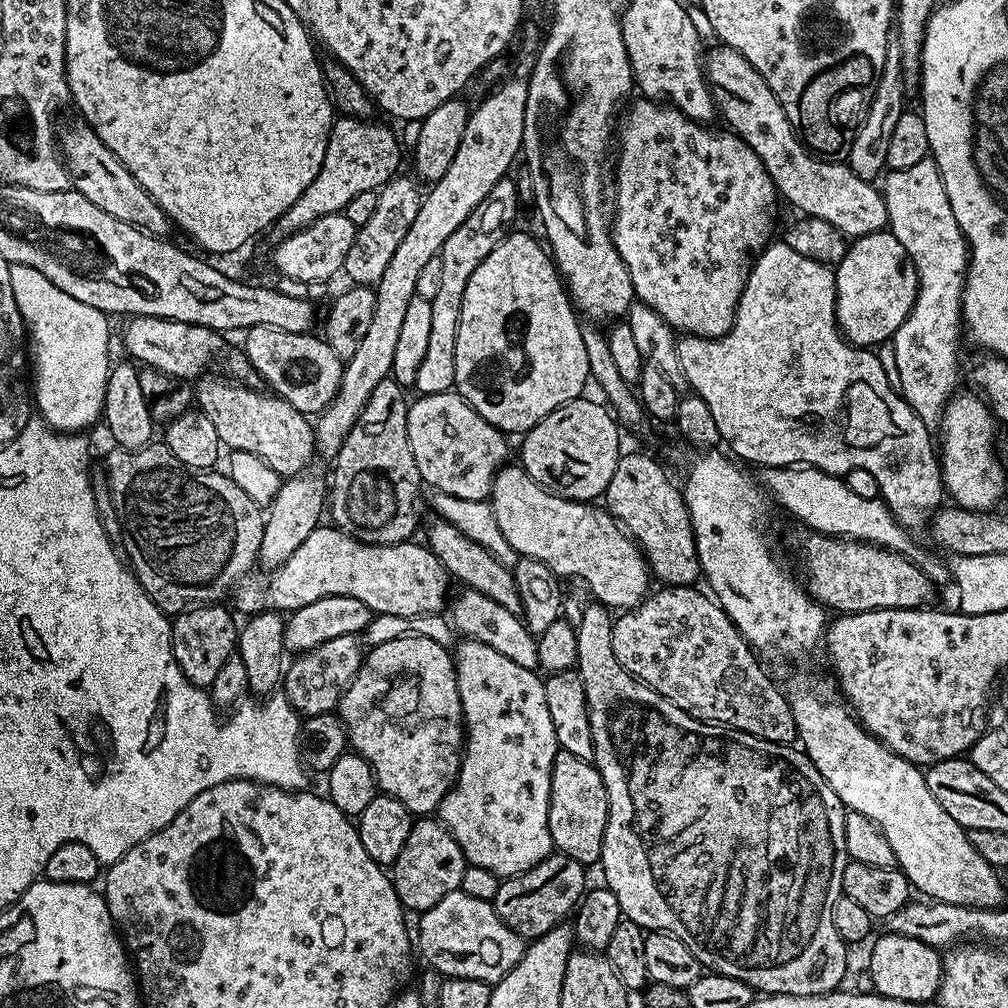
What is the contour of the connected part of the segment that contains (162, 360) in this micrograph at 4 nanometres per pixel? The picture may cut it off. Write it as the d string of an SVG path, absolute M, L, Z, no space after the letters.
M134 316L124 328L124 348L133 361L141 365L157 368L179 380L195 381L205 375L204 368L217 368L217 373L231 378L245 388L259 389L260 375L248 361L243 347L227 344L225 337L212 328L198 326L190 322L167 320L157 316Z

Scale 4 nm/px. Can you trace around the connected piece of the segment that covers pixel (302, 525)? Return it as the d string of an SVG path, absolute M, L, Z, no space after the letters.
M313 470L299 472L297 476L287 477L281 483L276 497L273 498L266 512L264 529L262 530L262 546L260 547L259 563L265 564L268 570L282 567L286 558L310 538L315 528L321 527L320 515L326 512L326 480Z

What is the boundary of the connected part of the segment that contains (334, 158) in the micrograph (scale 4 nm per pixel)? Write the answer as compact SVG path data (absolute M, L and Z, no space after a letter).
M341 115L333 123L326 142L326 158L322 158L322 166L314 182L310 182L310 186L302 190L298 202L294 202L294 206L290 206L290 210L286 210L286 214L276 220L274 228L280 231L281 237L302 230L323 216L343 213L350 198L376 192L401 171L402 144L397 133L395 136L386 125L372 122L368 118Z

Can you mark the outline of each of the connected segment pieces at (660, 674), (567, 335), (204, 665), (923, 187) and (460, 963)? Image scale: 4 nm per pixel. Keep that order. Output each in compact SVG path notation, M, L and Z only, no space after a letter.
M687 584L664 586L639 606L621 611L612 625L614 658L635 680L650 686L696 720L736 728L766 742L795 745L798 733L787 695L781 689L779 692L775 682L764 673L763 666L756 661L757 653L737 630L736 623L707 591L698 589Z
M509 231L508 235L504 237L504 241L498 246L494 246L494 250L490 250L490 254L486 254L482 266L478 266L478 270L474 270L474 274L470 274L470 282L466 282L466 294L462 294L462 314L458 322L458 338L454 350L455 391L459 392L461 398L470 407L478 410L478 414L482 414L482 418L486 418L486 422L490 422L505 434L529 432L539 420L546 418L546 414L550 414L558 406L562 406L571 400L581 399L585 395L584 387L590 384L588 363L586 362L586 346L582 342L582 334L580 333L582 324L581 321L576 321L578 313L563 281L560 279L560 273L556 271L556 265L551 255L539 239L536 241L528 232L516 231Z
M197 606L179 613L171 621L174 658L184 677L194 686L205 690L211 689L218 670L222 670L222 662L234 655L236 647L237 621L232 621L231 611L228 613L220 607L224 606Z
M929 158L916 163L915 166L891 169L883 177L882 191L888 215L887 227L902 242L906 254L912 259L912 265L918 278L914 306L893 334L890 347L894 350L894 384L904 401L929 426L939 425L944 406L953 395L952 371L957 371L956 347L962 336L962 313L960 303L964 297L964 277L968 270L970 253L964 238L964 232L958 226L958 218L954 218L954 210L950 206L950 198L946 198L946 186L942 182L942 174L935 160Z
M462 891L451 892L442 898L430 910L419 913L420 929L415 929L414 944L418 949L418 956L425 960L431 971L440 973L441 977L451 978L474 978L485 980L488 984L495 985L513 966L522 958L526 947L523 936L519 936L502 918L496 913L495 907L489 901L482 898L470 898L470 894Z

